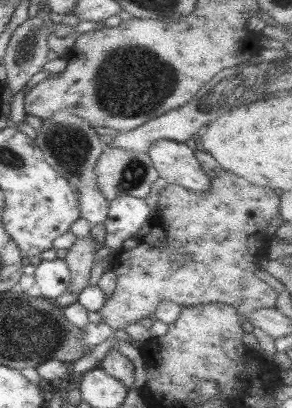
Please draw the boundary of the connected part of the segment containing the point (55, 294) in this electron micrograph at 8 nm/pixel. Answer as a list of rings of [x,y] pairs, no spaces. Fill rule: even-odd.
[[[63,259],[41,260],[34,269],[34,284],[41,297],[65,301],[71,276]]]

